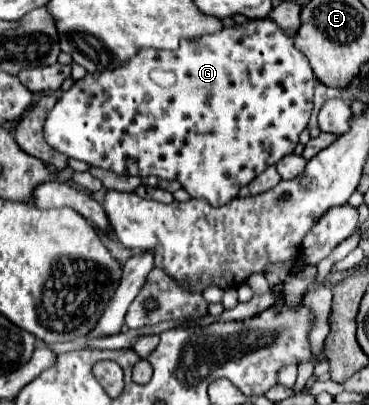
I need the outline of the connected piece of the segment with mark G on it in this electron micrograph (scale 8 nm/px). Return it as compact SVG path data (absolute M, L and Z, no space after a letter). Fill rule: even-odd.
M249 19L245 25L225 27L213 35L201 35L201 39L183 39L181 47L177 51L159 51L151 47L143 47L133 55L133 59L127 59L121 67L113 71L97 71L97 75L87 73L83 79L75 81L75 85L69 91L63 91L55 107L49 111L45 119L45 141L49 147L57 149L65 157L77 159L87 163L89 167L101 167L109 169L117 175L137 175L137 177L149 177L155 175L159 179L179 181L181 187L195 199L203 199L213 207L221 207L237 197L239 189L245 183L251 183L265 167L275 165L285 155L293 153L299 133L307 127L309 115L313 109L313 89L315 89L315 75L307 61L307 57L295 47L293 39L273 23L273 19Z

